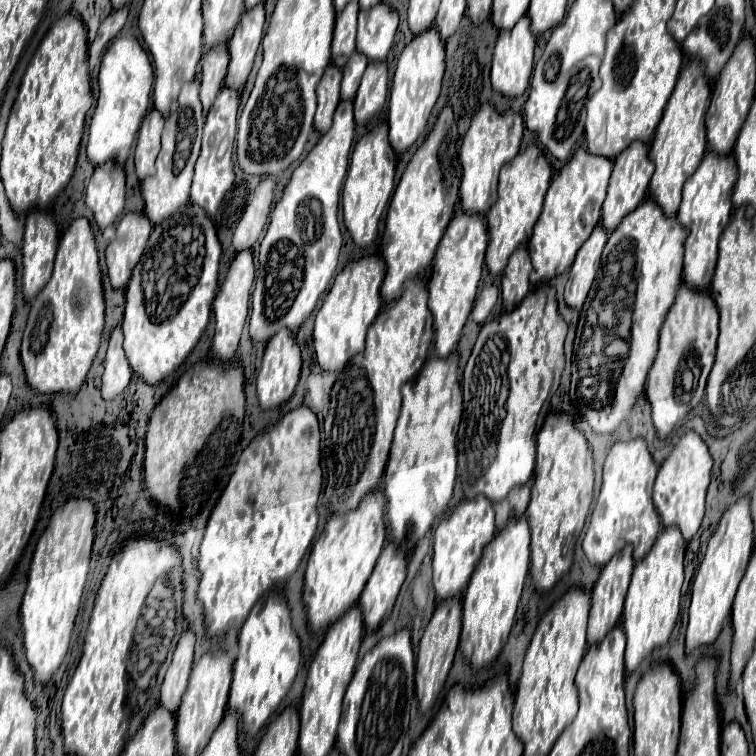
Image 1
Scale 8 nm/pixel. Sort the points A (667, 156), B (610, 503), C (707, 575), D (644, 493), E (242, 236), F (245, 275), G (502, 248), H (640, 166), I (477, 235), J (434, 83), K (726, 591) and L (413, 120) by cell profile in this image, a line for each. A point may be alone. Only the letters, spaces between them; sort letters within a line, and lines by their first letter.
A
B D
C K
E
F
G
H
I
J L

